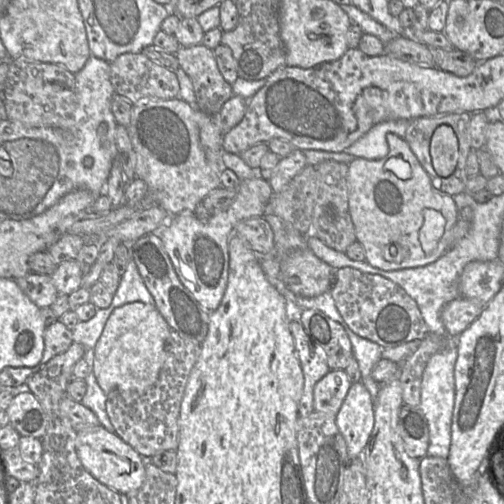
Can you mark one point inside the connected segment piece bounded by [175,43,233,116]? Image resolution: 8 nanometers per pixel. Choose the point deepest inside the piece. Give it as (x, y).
(211, 90)

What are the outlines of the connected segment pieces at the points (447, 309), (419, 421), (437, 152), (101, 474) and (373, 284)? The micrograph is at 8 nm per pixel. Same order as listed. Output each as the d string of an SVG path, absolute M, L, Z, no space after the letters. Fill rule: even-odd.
M464 297L447 303L440 313L447 336L457 338L479 317L486 305Z
M403 404L399 411L399 434L411 457L421 459L427 454L429 428L426 417L419 406Z
M449 125L438 126L431 138L430 155L438 176L447 178L456 169L459 158L457 136Z
M102 425L77 431L76 452L83 467L95 479L118 493L136 493L144 482L146 459L115 432L107 431Z
M352 267L335 269L335 281L331 288L335 305L357 335L392 348L413 340L422 340L429 334L416 301L398 284L377 275Z

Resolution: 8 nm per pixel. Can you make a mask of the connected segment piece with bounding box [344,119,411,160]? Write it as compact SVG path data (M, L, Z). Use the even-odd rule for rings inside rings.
M397 119L380 122L344 151L358 158L382 159L389 152L387 134L393 133L404 138L410 121Z

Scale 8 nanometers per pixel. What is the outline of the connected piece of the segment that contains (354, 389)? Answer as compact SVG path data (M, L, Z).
M361 381L353 383L336 414L336 424L351 460L361 458L374 422L374 399Z

